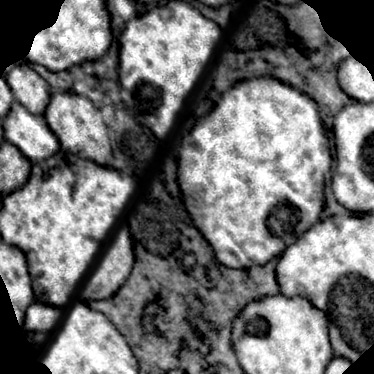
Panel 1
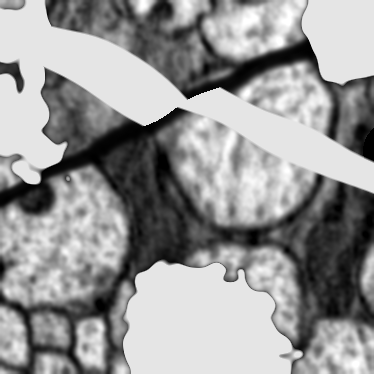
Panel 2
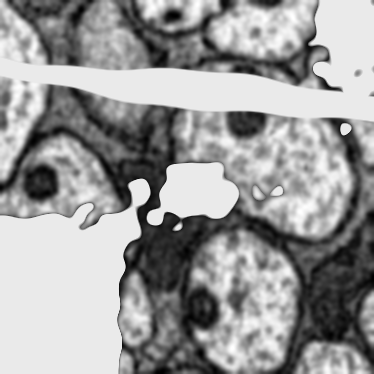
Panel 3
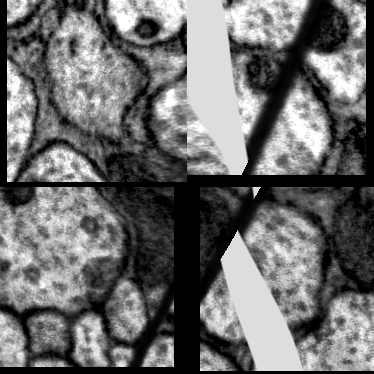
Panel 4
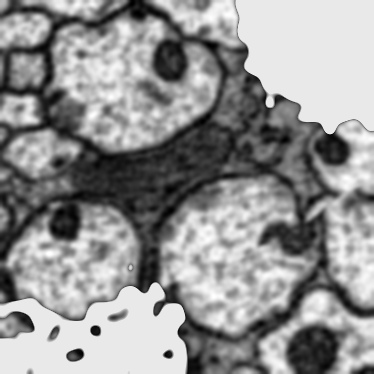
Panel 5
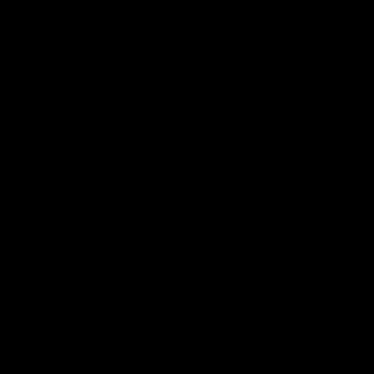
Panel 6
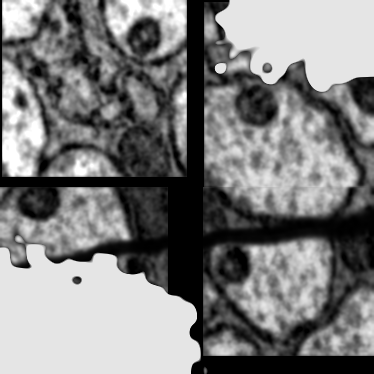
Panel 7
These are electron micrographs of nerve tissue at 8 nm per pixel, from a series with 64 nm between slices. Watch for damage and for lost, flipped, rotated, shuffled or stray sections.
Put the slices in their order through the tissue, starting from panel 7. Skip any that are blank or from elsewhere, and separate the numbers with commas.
7, 5, 1, 2, 3, 4

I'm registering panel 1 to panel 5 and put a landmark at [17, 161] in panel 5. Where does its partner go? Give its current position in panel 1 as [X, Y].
[64, 96]

